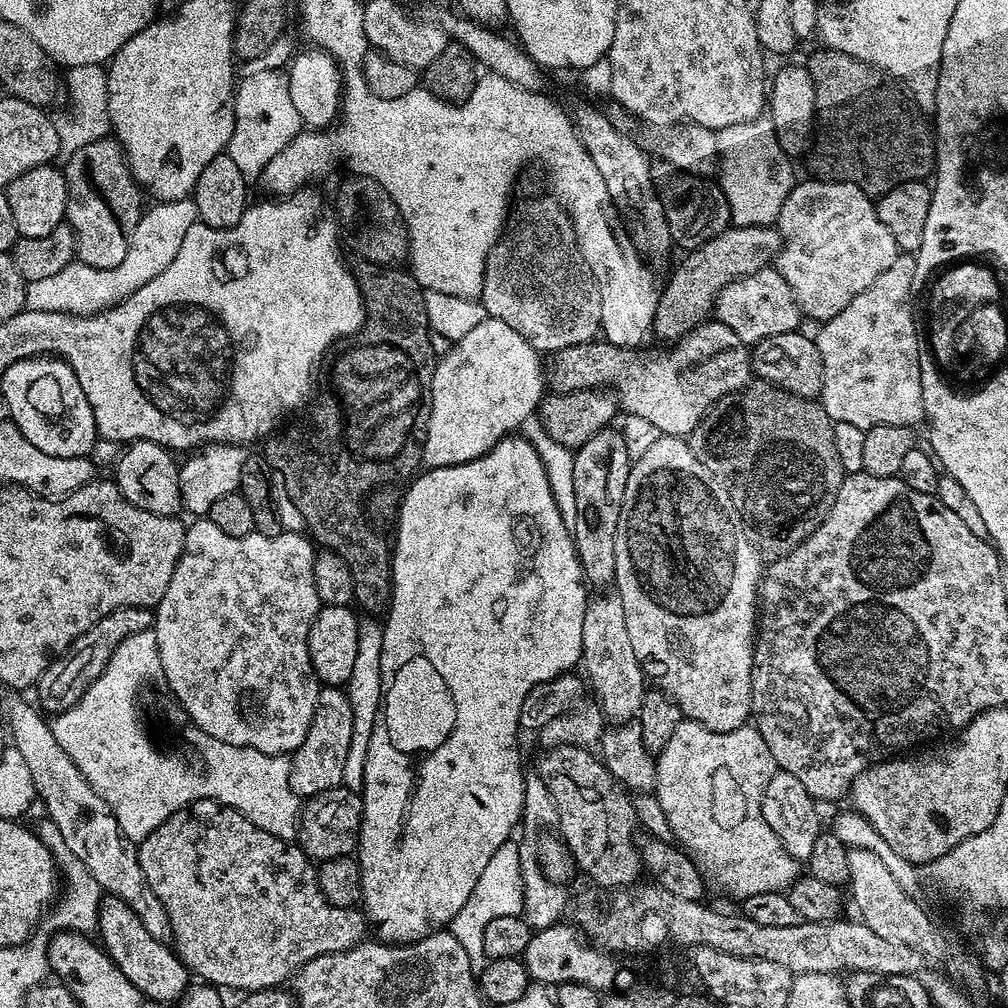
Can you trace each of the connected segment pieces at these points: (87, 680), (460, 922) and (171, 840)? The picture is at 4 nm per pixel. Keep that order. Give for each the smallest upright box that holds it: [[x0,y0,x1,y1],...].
[[34,606,153,714],[450,842,524,962],[138,800,370,994]]

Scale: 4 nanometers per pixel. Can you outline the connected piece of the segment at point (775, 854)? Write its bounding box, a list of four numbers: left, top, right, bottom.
[654,718,802,898]

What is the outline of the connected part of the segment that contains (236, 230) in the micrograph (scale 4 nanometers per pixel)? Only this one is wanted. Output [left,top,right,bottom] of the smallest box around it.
[16,190,364,450]

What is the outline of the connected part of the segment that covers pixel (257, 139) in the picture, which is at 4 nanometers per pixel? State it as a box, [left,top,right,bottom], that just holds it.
[226,68,302,178]

